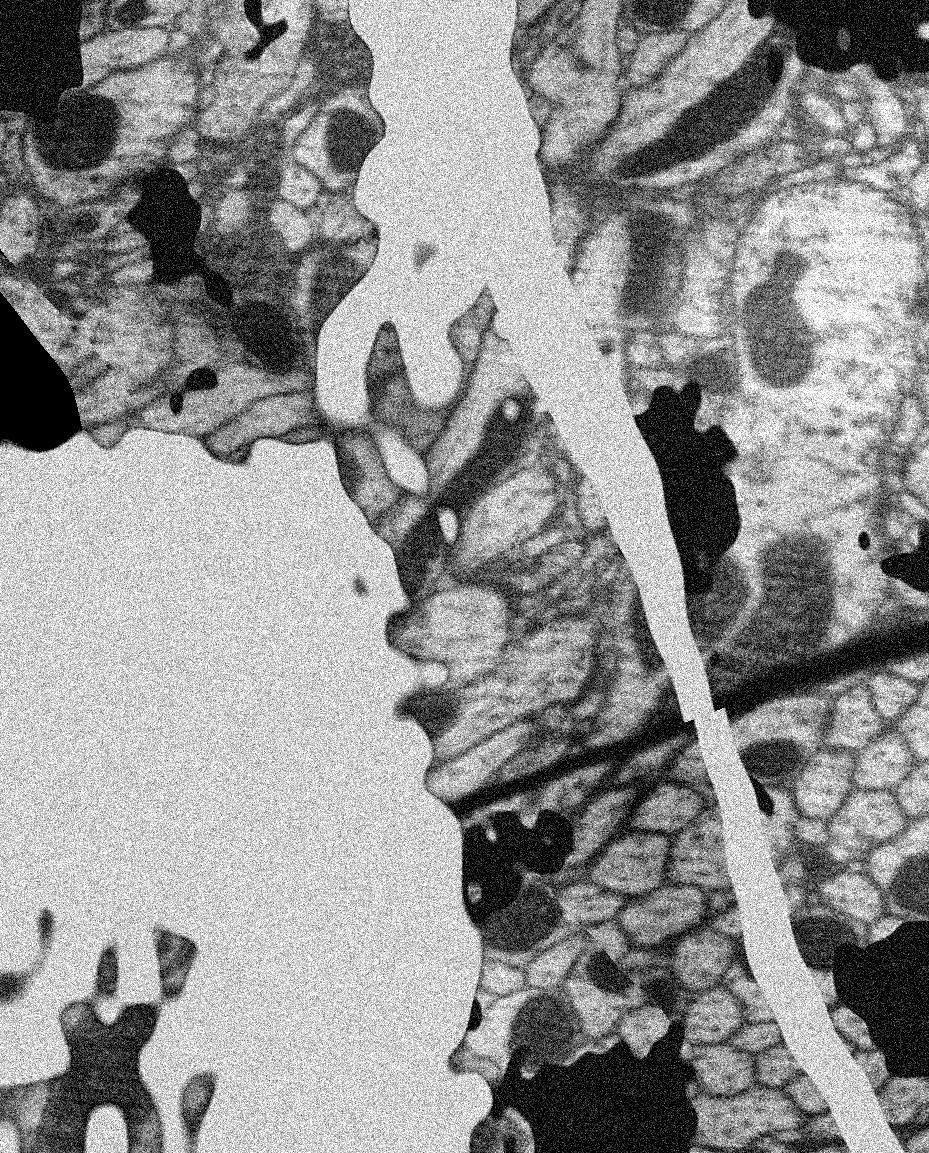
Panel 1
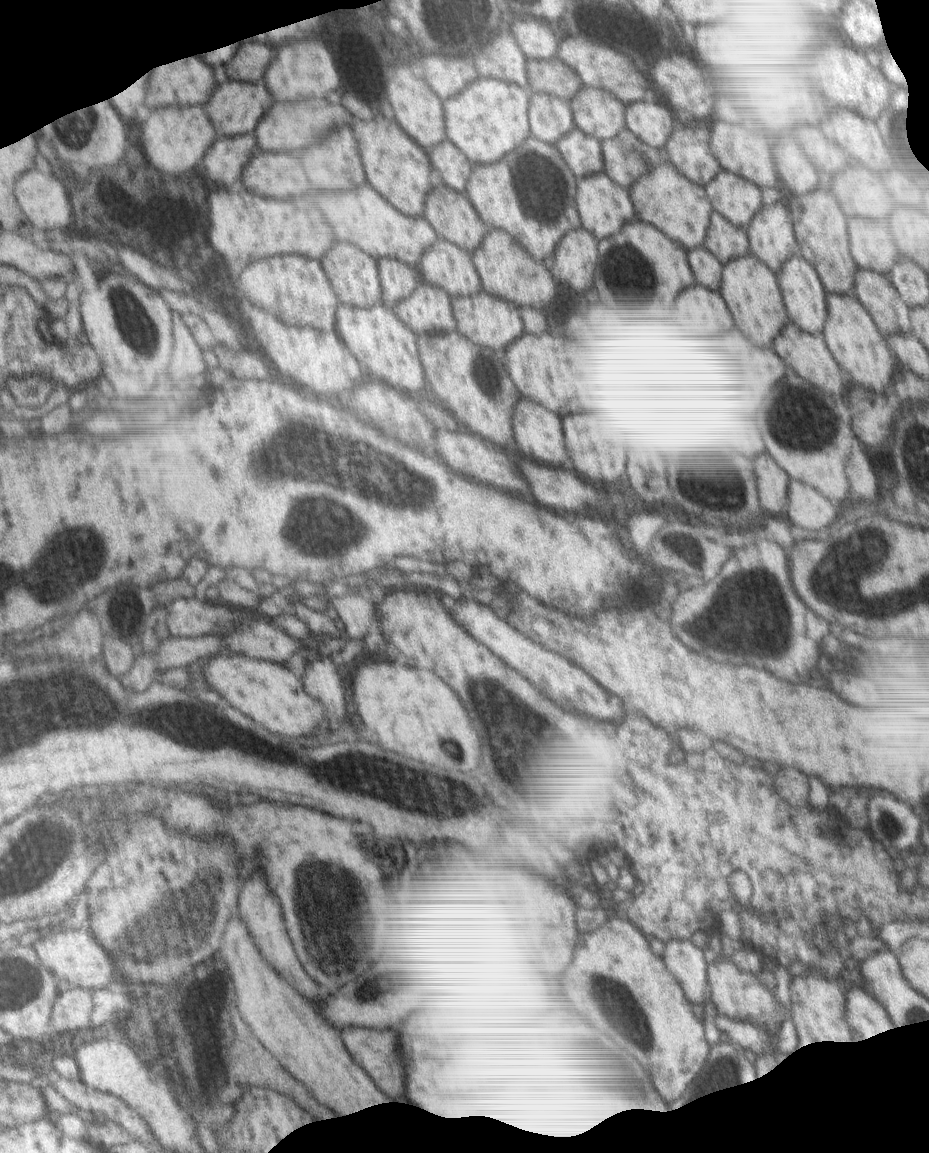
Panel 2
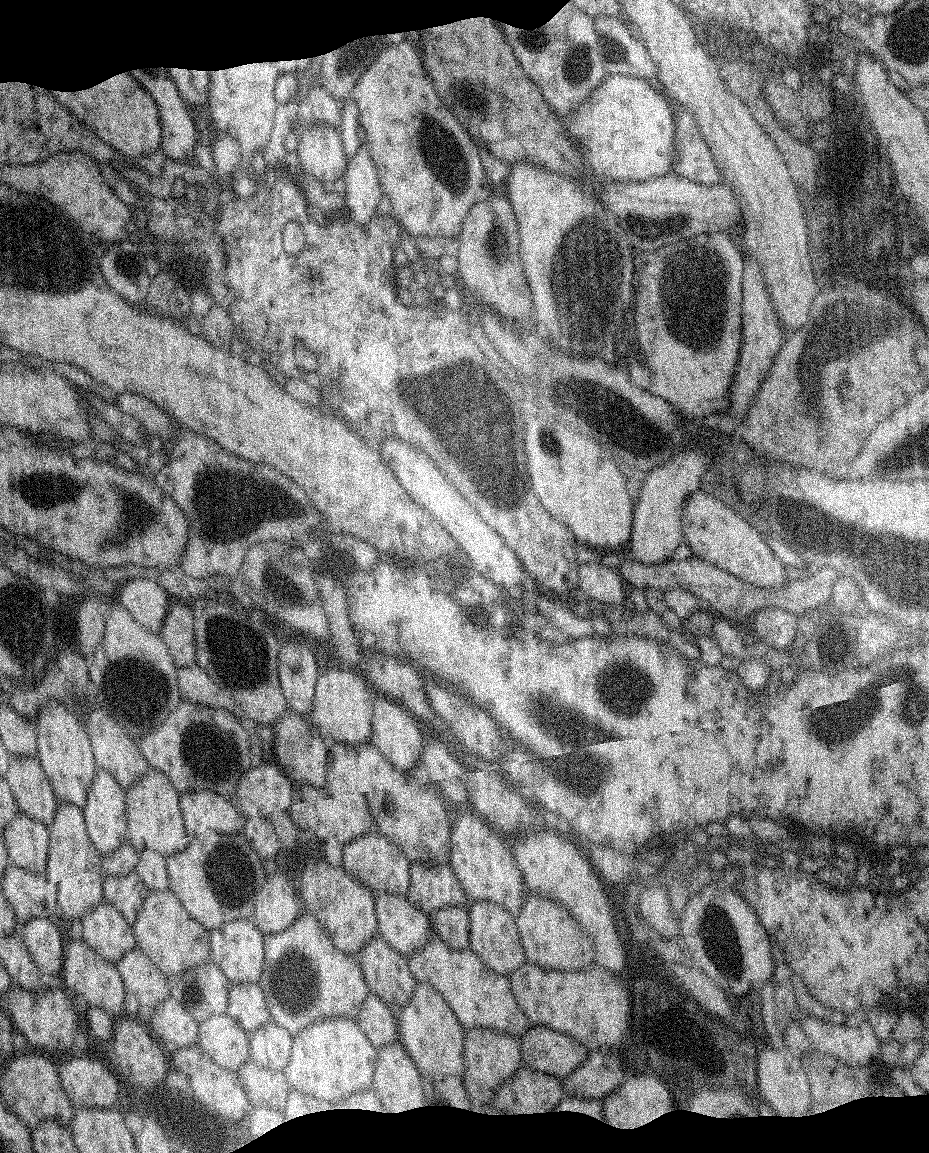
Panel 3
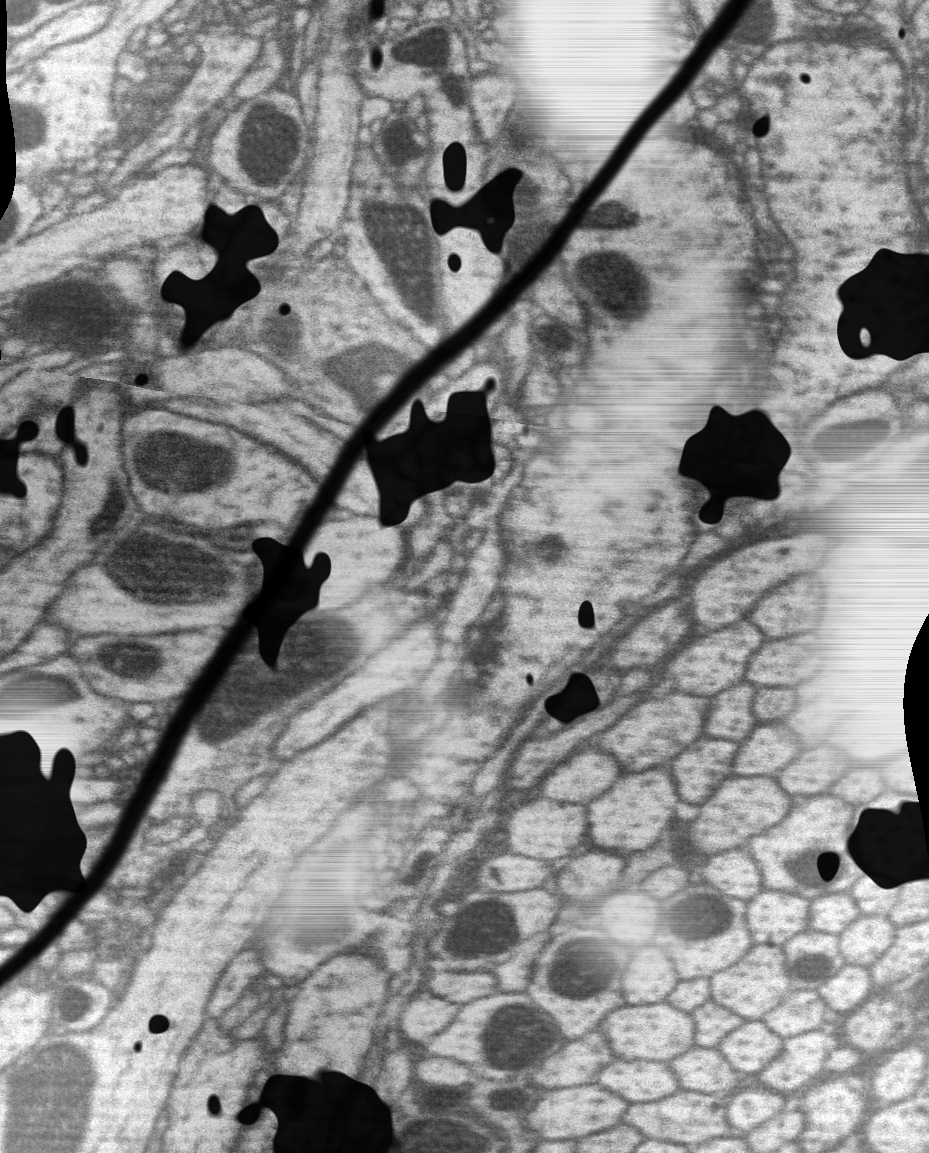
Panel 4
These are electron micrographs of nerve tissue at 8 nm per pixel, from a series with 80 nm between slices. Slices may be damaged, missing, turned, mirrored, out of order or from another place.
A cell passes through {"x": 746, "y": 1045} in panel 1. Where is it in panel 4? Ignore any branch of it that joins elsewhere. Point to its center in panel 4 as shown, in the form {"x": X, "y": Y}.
{"x": 688, "y": 995}

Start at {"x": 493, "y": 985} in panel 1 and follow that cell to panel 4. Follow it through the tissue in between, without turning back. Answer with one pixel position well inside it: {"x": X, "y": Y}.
{"x": 457, "y": 987}

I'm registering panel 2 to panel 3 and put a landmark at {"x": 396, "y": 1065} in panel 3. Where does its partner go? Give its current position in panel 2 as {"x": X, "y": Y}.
{"x": 422, "y": 125}

